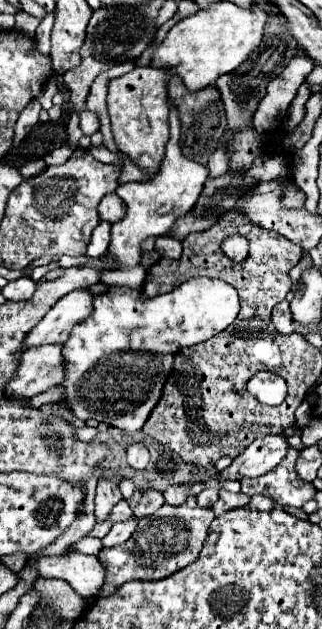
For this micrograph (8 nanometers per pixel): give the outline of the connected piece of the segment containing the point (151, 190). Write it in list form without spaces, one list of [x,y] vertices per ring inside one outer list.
[[[171,107],[169,125],[171,125],[171,139],[167,143],[167,155],[163,159],[159,173],[151,181],[125,183],[125,185],[117,187],[117,191],[115,191],[125,201],[127,215],[123,221],[119,221],[117,225],[111,227],[111,243],[109,243],[107,253],[109,253],[109,257],[113,257],[119,263],[121,269],[139,265],[141,241],[147,237],[159,237],[161,233],[167,233],[167,229],[171,229],[175,219],[185,215],[195,205],[197,197],[201,195],[201,191],[205,187],[209,169],[201,163],[195,163],[195,161],[183,157],[183,153],[179,149],[179,121],[177,121],[177,113],[173,113],[173,107]]]

